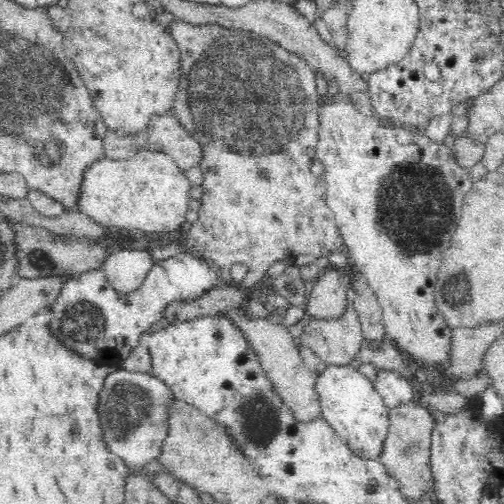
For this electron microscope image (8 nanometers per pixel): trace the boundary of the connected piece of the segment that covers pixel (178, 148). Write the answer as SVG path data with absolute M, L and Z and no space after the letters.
M172 111L150 116L144 132L148 134L144 149L172 155L184 171L197 166L202 158L201 144L180 124Z

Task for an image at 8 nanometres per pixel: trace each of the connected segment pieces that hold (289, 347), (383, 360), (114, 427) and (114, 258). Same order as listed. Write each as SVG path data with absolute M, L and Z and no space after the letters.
M242 304L235 308L222 311L216 316L230 319L230 323L238 329L242 339L246 341L246 347L254 353L258 359L263 379L270 384L271 391L279 397L279 403L291 413L293 420L302 424L312 424L323 419L323 413L319 404L318 396L314 391L317 372L307 368L302 362L297 348L299 340L292 336L288 326L282 321L274 323L265 318L256 318L248 311L252 304Z
M363 336L362 340L360 340L358 355L364 363L370 362L376 367L400 371L408 378L411 373L410 369L405 367L402 362L402 356L392 342L384 342L382 339L374 340Z
M123 368L110 372L105 377L102 389L98 394L98 405L95 409L106 447L113 454L123 458L127 465L142 465L152 458L159 457L170 436L170 416L172 416L172 410L177 407L177 402L176 395L170 387L154 377L151 372L128 372Z
M120 249L106 257L102 270L120 298L140 288L152 264L148 251Z

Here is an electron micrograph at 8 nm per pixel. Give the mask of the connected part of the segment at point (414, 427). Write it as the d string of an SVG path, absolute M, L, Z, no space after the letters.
M415 399L390 410L388 419L387 434L378 460L386 465L389 473L399 482L402 494L414 502L418 497L428 492L434 484L431 455L435 418L426 404Z

